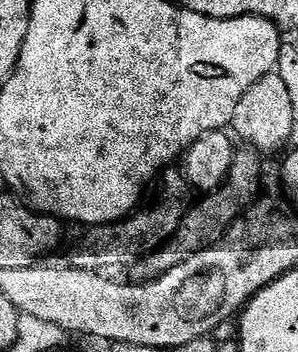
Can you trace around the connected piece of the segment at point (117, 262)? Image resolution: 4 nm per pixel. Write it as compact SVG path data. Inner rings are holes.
M169 169L164 172L165 184L161 187L161 203L165 207L145 207L133 212L122 219L120 223L104 223L98 227L88 228L84 233L85 240L81 248L74 253L71 259L72 266L84 271L108 272L108 267L132 268L139 259L164 247L176 236L181 219L186 213L185 191L187 184L177 169Z

